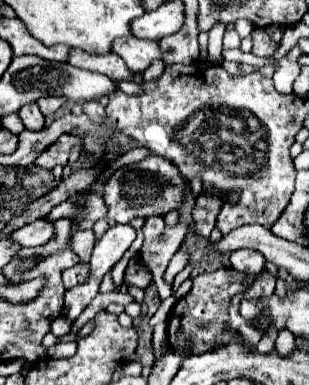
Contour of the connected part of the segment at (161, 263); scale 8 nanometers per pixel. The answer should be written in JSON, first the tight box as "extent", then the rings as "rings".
{"extent":[140,217,188,299],"rings":[[[150,217],[144,223],[144,245],[140,249],[140,259],[152,271],[152,279],[158,285],[160,297],[164,299],[172,295],[172,289],[164,283],[162,275],[168,267],[168,261],[188,235],[188,229],[188,223],[182,221],[178,221],[176,225],[166,225],[164,217]]]}

